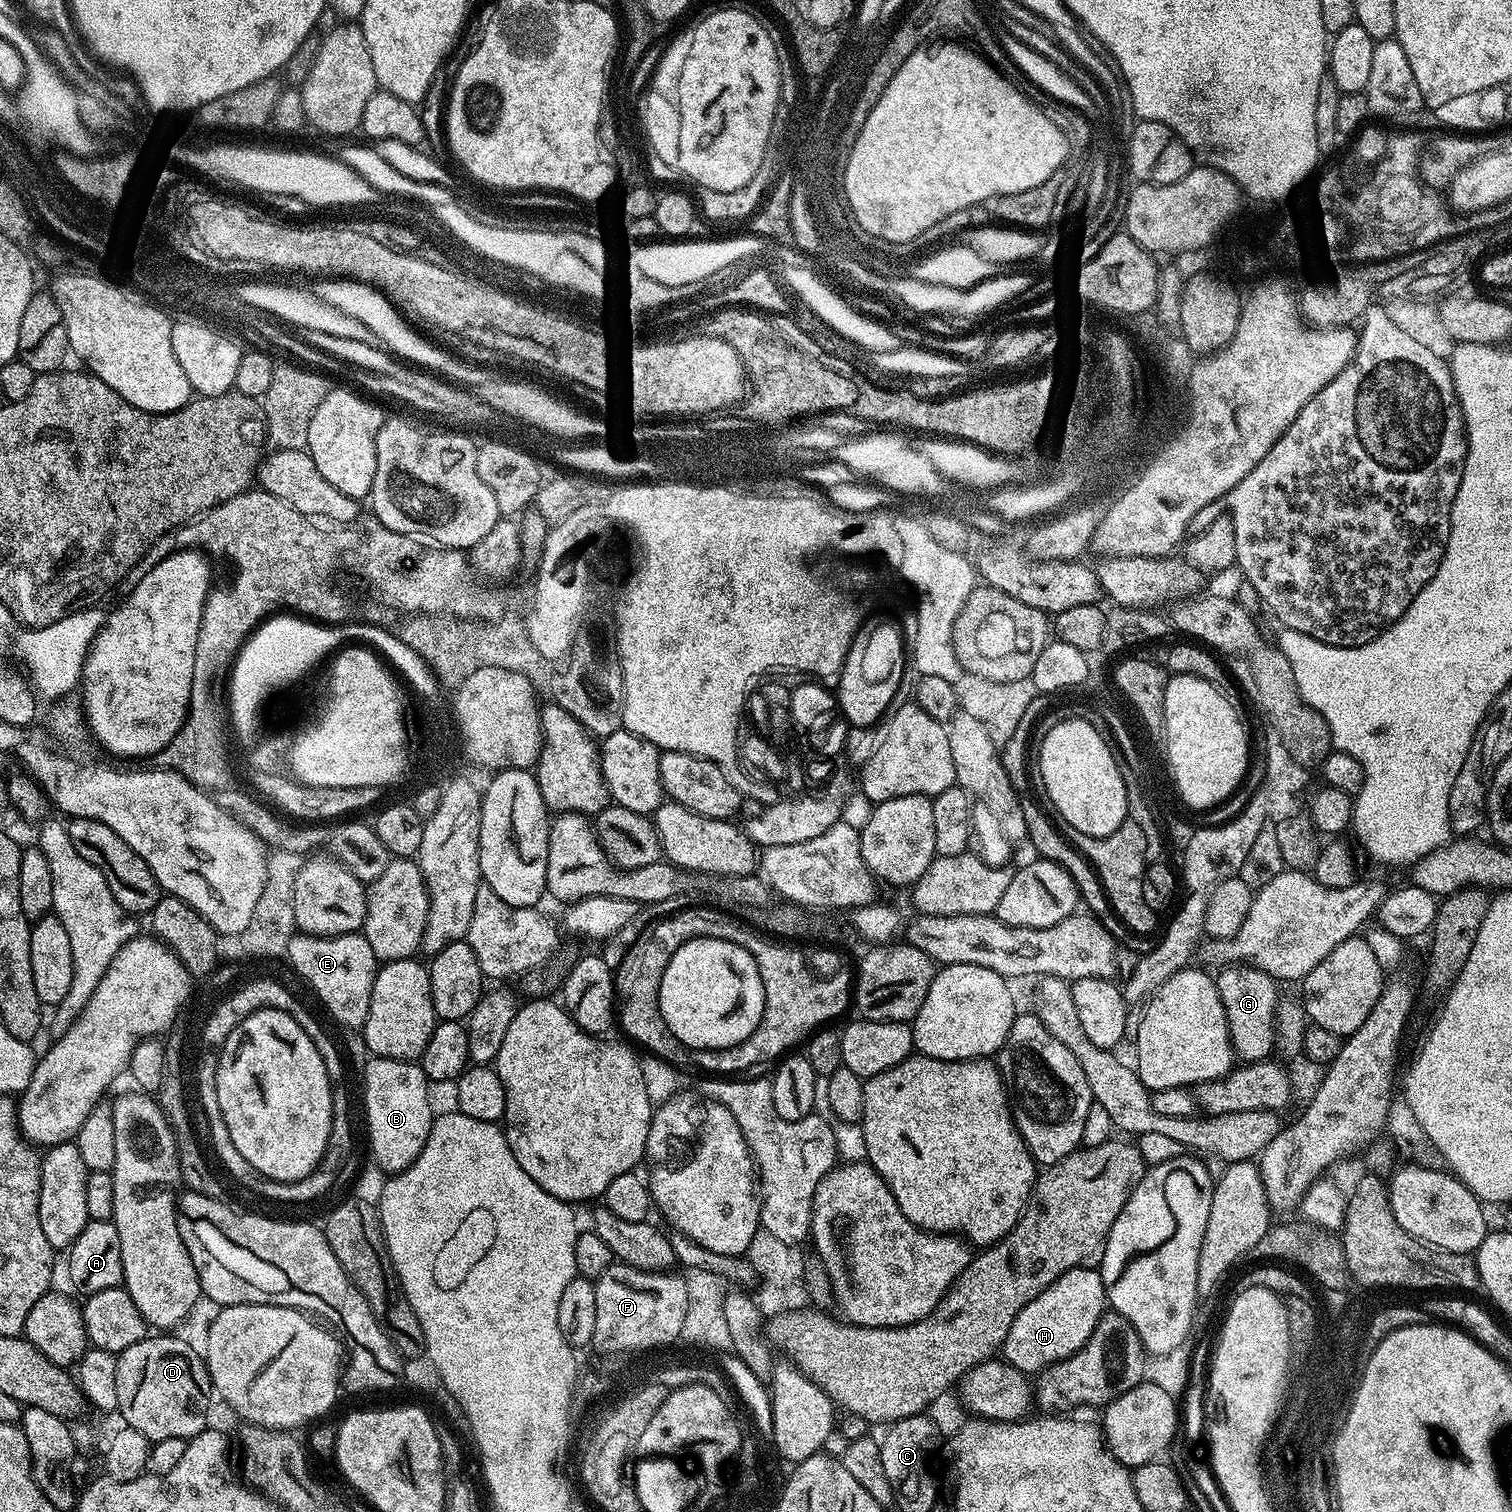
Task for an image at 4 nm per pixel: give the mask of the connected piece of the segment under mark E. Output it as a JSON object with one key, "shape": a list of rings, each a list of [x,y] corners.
{"shape":[[[347,932],[344,936],[293,935],[288,943],[286,960],[312,987],[312,992],[324,1003],[331,1019],[338,1024],[357,1030],[363,1029],[366,1014],[370,1014],[370,994],[374,990],[374,978],[378,961],[370,942],[363,934]]]}

